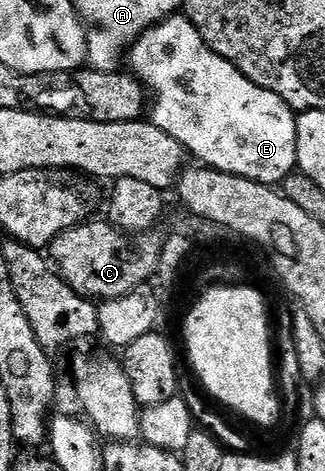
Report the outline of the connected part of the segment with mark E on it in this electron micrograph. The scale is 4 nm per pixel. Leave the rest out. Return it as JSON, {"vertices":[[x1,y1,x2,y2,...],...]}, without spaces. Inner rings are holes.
{"vertices":[[173,16,151,26,137,42,132,43,126,62,132,65,131,73,150,91,151,122,162,128,166,136,174,136,191,157,193,154,197,158,197,163,270,187,283,183,297,169,297,115,292,107,274,96,274,92,258,88,258,84,242,76,230,60,211,50,189,18]]}

